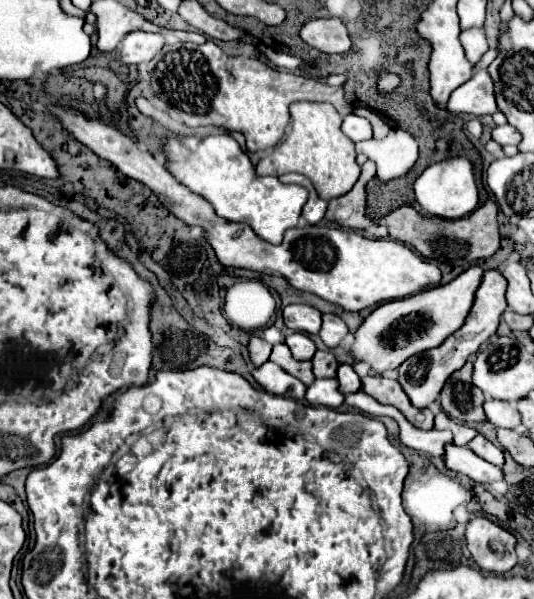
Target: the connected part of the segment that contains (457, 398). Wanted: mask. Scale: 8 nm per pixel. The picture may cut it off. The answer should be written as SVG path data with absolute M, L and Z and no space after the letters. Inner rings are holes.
M469 360L461 370L453 372L441 390L439 402L445 414L457 422L487 422L483 412L485 396L473 384L473 362Z

